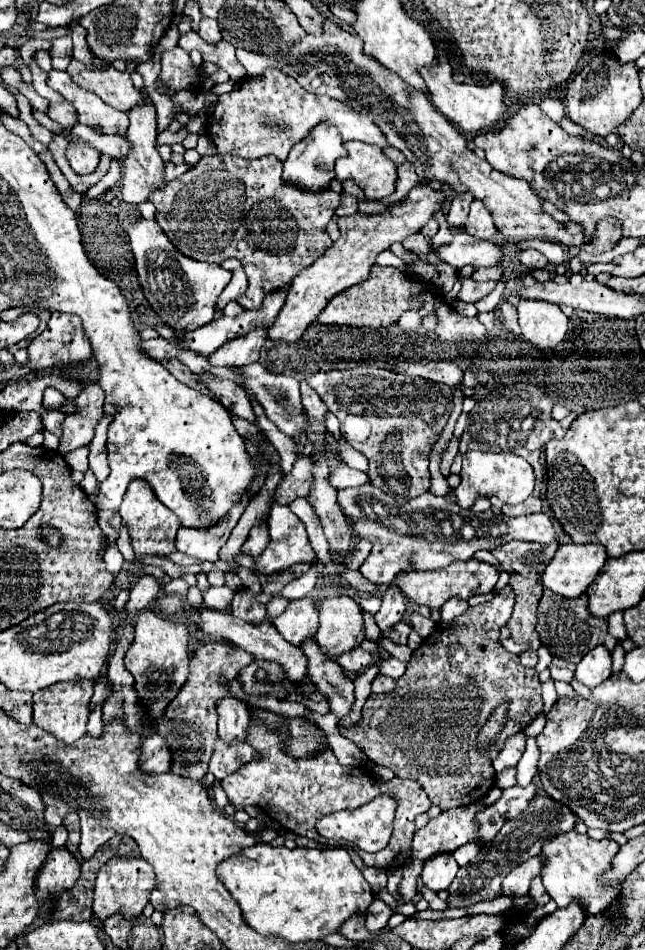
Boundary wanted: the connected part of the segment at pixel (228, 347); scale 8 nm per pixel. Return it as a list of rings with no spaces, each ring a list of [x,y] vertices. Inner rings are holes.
[[[265,325],[255,327],[247,335],[221,345],[213,355],[209,355],[209,363],[217,367],[229,367],[229,365],[243,367],[255,363],[259,359],[259,351],[265,345],[265,341],[267,341]]]

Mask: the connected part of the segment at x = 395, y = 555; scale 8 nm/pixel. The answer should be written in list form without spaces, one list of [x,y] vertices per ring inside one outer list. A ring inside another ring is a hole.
[[[373,485],[341,489],[339,505],[347,513],[353,523],[353,529],[359,537],[369,539],[375,547],[367,561],[359,567],[359,573],[375,583],[391,583],[393,577],[407,565],[407,557],[415,553],[417,569],[439,569],[447,567],[453,561],[467,561],[479,549],[493,549],[507,541],[555,541],[553,521],[545,513],[533,513],[527,517],[507,517],[503,513],[485,511],[485,513],[463,513],[459,505],[455,505],[449,495],[437,497],[433,493],[425,493],[417,497],[417,501],[409,501],[409,505],[399,505],[395,499],[385,495],[381,489]]]

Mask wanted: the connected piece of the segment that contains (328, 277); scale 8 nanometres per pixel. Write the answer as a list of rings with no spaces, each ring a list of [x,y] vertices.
[[[419,185],[413,187],[409,195],[399,203],[391,203],[383,213],[377,215],[355,213],[349,217],[339,217],[337,223],[341,237],[323,253],[323,257],[319,257],[313,265],[303,269],[299,277],[291,281],[287,301],[269,329],[269,339],[273,343],[285,345],[297,343],[305,333],[305,329],[311,323],[315,323],[317,315],[327,307],[331,297],[339,295],[343,289],[349,289],[351,285],[363,283],[369,277],[377,255],[381,251],[387,251],[393,243],[403,243],[405,237],[421,231],[427,225],[427,221],[441,209],[443,201],[445,201],[443,191],[433,191],[431,187]]]

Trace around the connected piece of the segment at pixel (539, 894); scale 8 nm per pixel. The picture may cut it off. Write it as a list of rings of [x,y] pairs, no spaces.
[[[535,877],[531,881],[531,897],[537,901],[537,905],[543,905],[547,903],[551,897],[547,897],[547,891],[543,889],[543,883],[541,883],[541,877]]]

